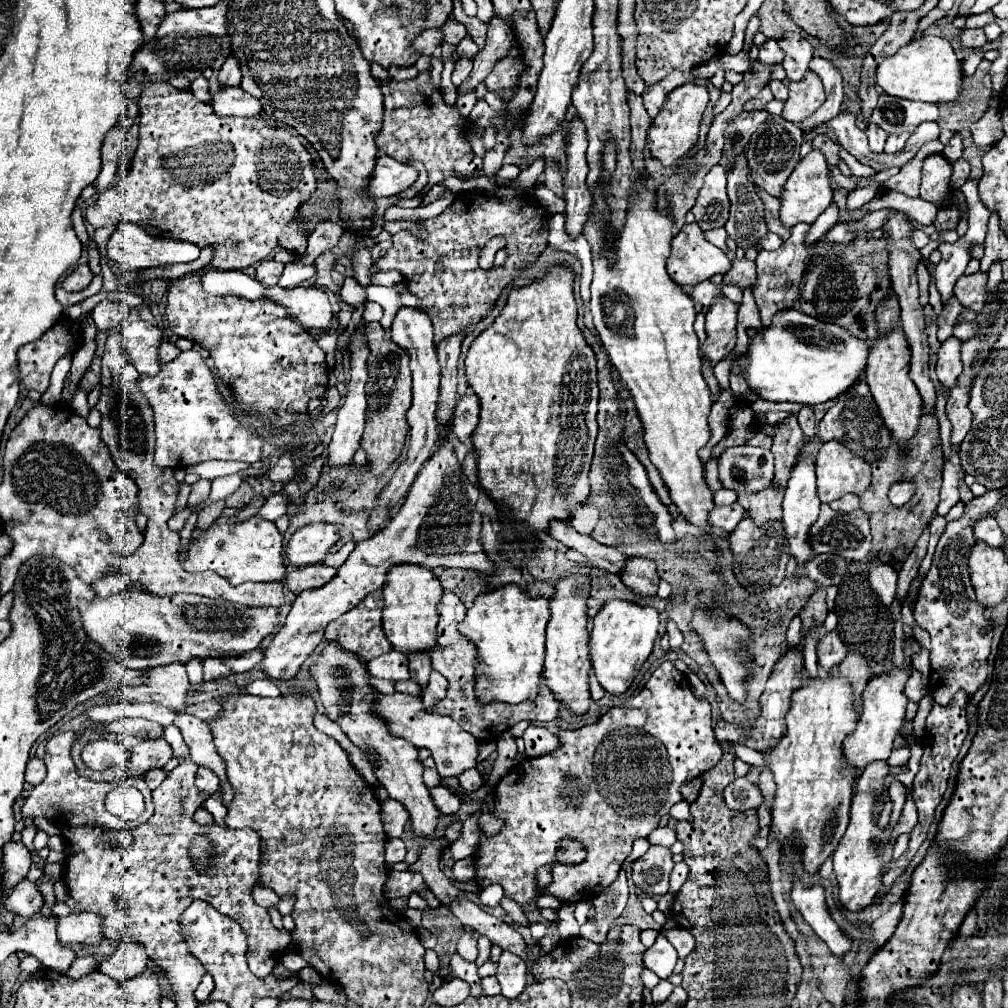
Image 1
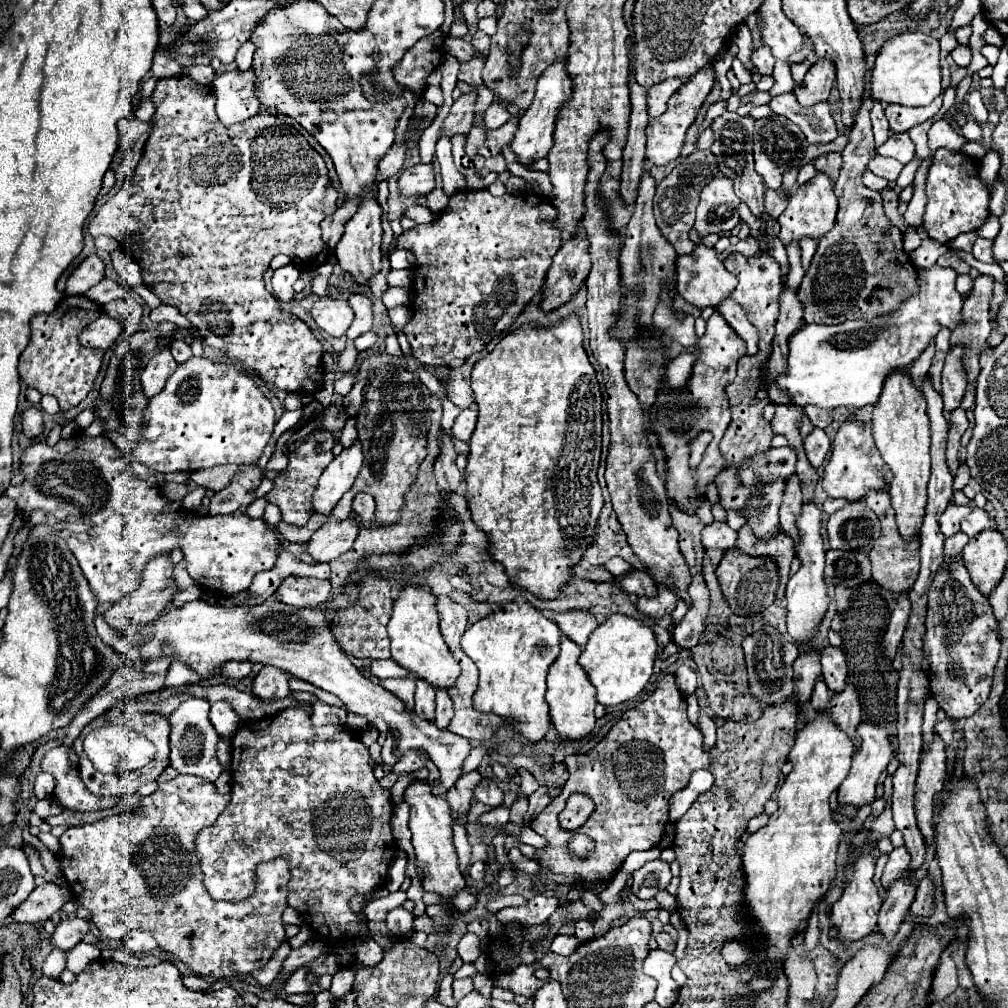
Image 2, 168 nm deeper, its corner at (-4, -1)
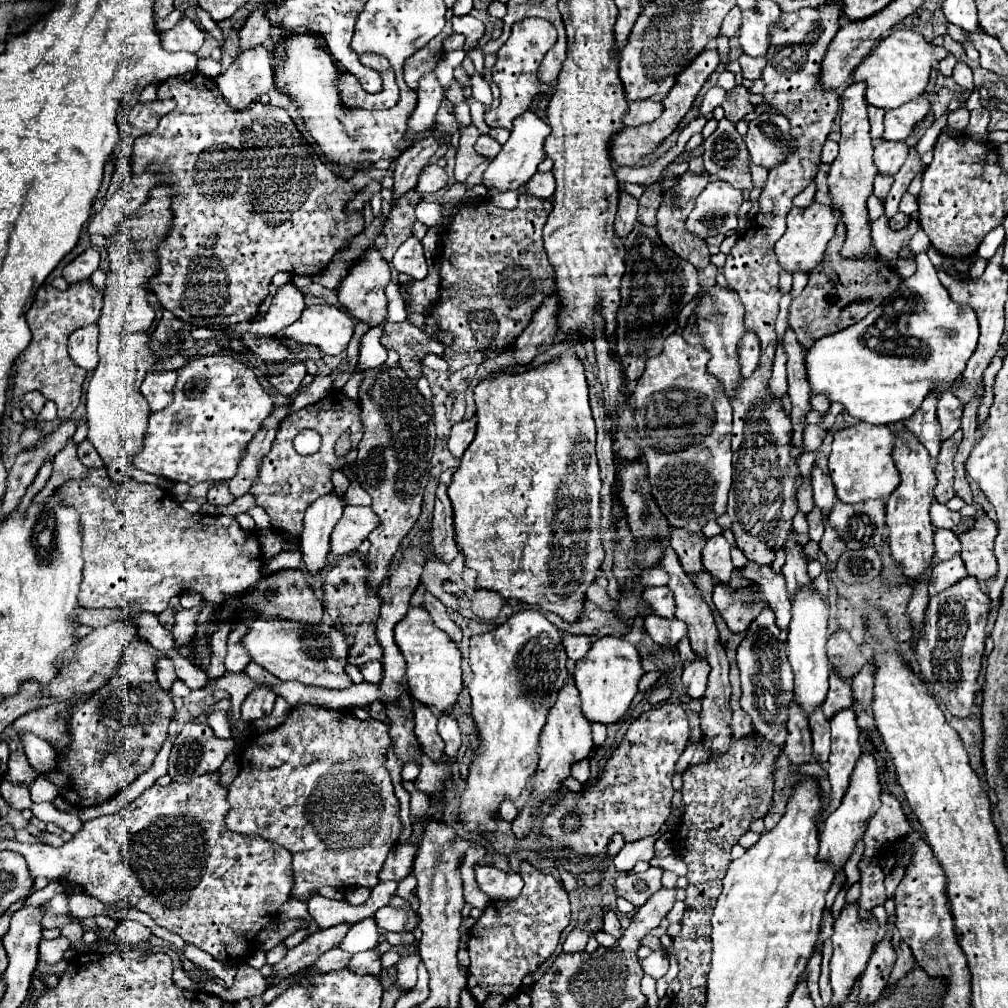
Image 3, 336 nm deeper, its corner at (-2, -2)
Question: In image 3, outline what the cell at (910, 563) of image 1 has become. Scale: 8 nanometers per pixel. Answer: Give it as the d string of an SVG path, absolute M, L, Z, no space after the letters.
M868 660L866 666L854 676L854 682L852 682L852 692L854 692L854 698L860 702L860 708L862 710L868 710L870 704L872 704L872 692L874 692L874 662Z

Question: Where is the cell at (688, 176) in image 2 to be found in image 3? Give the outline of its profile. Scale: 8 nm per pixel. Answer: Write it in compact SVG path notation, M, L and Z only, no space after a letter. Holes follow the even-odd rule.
M684 172L682 176L678 176L678 186L672 186L670 190L666 190L662 194L662 204L658 208L658 222L656 222L656 228L658 228L658 234L662 238L662 242L674 250L682 260L688 260L698 272L702 272L708 264L710 264L710 252L708 252L708 246L702 238L690 234L686 230L686 218L688 214L692 212L694 208L694 200L696 196L704 190L704 186L710 182L710 174L704 172L704 174L696 174L696 172ZM678 188L678 190L676 190Z

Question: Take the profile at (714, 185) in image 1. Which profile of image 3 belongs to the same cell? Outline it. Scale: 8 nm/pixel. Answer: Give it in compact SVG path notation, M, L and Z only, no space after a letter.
M712 180L694 202L694 210L686 218L686 228L698 238L726 234L736 228L736 214L744 202L742 192L728 182Z

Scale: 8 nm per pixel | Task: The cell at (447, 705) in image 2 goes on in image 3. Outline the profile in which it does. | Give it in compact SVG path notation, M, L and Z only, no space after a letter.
M438 714L438 732L446 744L444 752L454 758L460 748L460 730L452 714Z

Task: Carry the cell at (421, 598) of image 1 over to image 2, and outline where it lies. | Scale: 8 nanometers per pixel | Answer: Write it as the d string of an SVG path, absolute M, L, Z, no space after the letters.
M406 585L394 603L392 619L388 623L388 635L392 641L392 659L408 673L424 679L434 689L450 689L456 683L460 675L460 665L448 651L438 629L436 597L432 593L422 591L416 585Z

